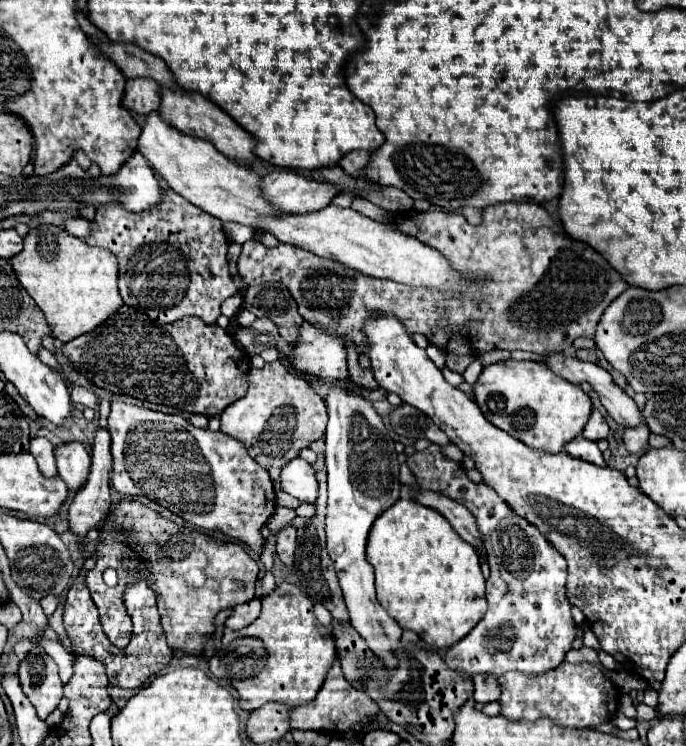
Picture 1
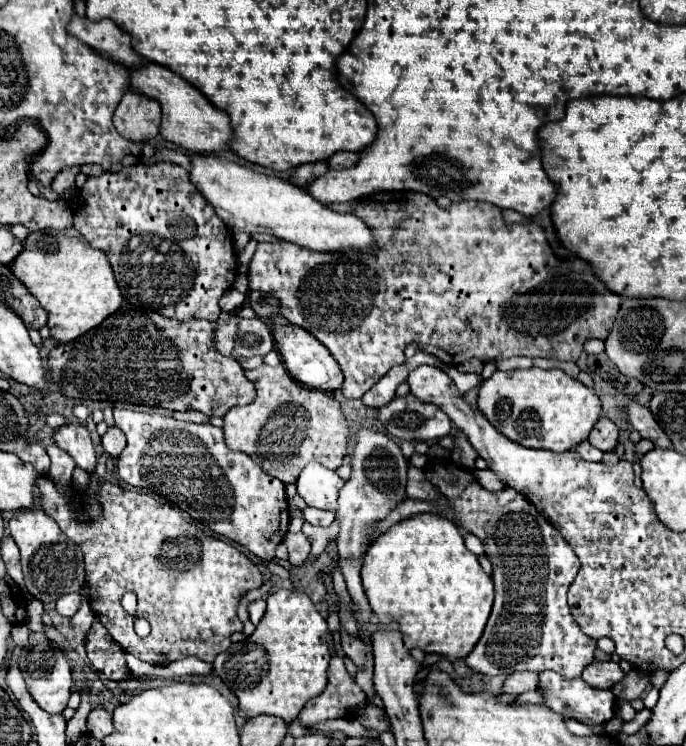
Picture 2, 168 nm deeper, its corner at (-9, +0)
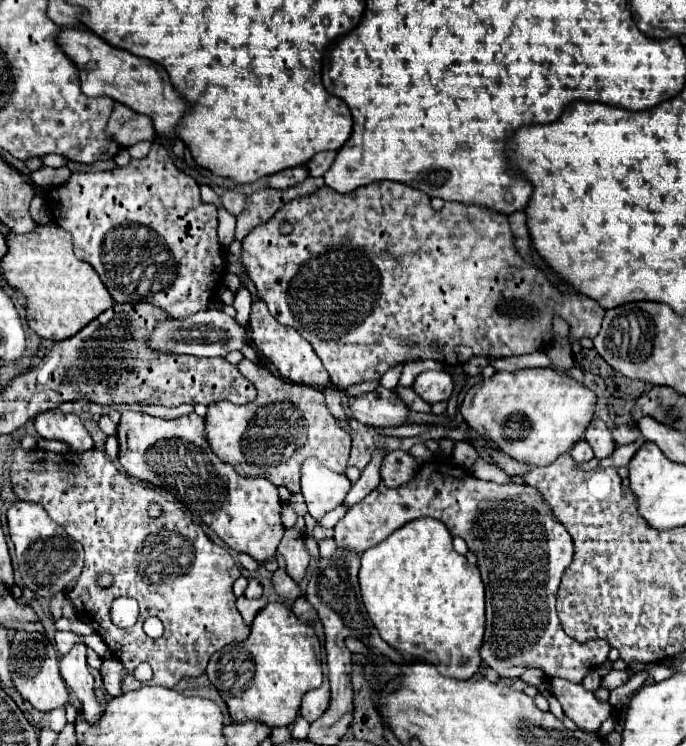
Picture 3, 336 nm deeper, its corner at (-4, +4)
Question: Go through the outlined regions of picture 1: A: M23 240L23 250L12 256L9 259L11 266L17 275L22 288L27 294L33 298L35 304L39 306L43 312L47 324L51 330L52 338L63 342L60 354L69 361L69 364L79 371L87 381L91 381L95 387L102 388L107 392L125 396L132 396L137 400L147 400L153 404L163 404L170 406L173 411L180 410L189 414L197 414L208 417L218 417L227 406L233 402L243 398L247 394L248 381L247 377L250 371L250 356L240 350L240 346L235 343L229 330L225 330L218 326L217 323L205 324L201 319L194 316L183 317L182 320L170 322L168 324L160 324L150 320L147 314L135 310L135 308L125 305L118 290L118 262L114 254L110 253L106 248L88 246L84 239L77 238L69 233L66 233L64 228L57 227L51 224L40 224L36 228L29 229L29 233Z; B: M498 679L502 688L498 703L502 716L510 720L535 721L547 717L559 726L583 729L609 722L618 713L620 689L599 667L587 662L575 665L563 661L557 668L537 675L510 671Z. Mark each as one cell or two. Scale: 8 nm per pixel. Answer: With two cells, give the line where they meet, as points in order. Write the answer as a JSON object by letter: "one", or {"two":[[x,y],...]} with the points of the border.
{"A":{"two":[[123,305],[92,329],[63,343]]},"B":"one"}

